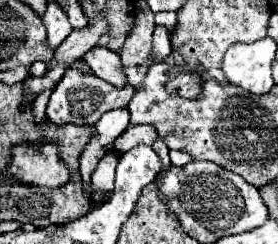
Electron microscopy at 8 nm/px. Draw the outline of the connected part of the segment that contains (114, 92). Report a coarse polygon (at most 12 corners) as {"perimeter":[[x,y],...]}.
{"perimeter":[[67,69],[49,121],[89,123],[127,107],[135,89]]}

